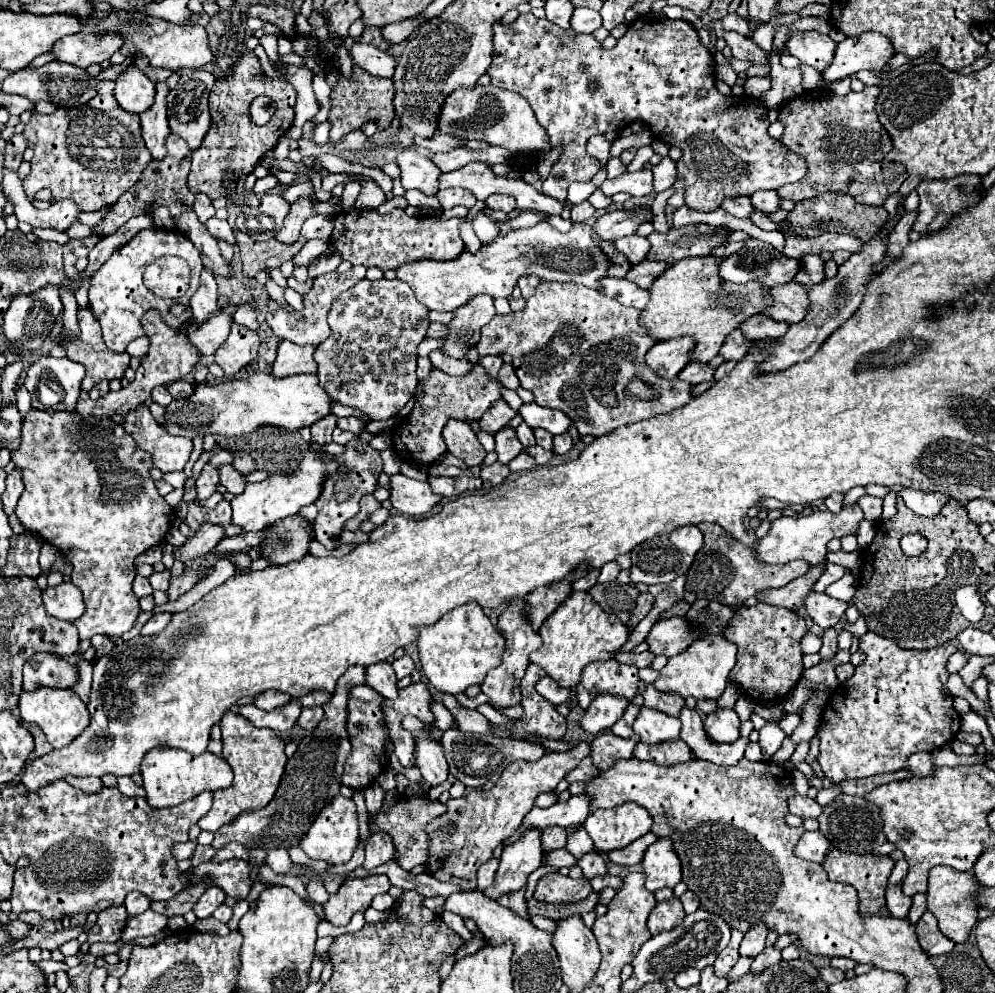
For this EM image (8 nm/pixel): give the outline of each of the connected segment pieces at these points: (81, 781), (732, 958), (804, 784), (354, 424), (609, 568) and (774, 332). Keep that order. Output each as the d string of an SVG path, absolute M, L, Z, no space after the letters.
M67 776L67 782L79 790L83 790L83 792L89 792L89 794L97 794L105 786L101 782L101 778L71 778L71 776Z
M731 930L731 940L727 944L725 950L719 952L713 968L715 968L715 974L717 976L727 976L729 970L735 966L735 962L739 960L739 944L743 940L743 932L737 932L737 930Z
M793 770L791 778L797 793L801 796L806 796L810 787L805 775L799 770Z
M351 416L351 418L339 418L339 420L337 420L337 426L343 428L343 430L347 430L347 432L353 432L355 436L359 436L359 434L365 430L367 424L365 424L363 420Z
M607 562L607 564L601 568L599 582L613 582L619 572L621 572L621 566L619 566L617 562Z
M757 314L751 320L747 320L741 326L741 332L749 336L749 340L761 340L761 338L781 338L789 330L787 322L775 322L773 318L765 314Z

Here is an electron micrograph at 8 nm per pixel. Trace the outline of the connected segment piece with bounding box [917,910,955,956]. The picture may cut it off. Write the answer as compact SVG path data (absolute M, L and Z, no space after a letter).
M929 910L917 922L917 936L919 936L919 944L923 946L923 950L929 956L945 954L955 948L955 942L949 940L945 934L941 934L941 930L937 926L937 918Z

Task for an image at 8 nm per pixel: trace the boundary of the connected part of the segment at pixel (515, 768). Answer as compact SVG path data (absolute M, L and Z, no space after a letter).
M577 744L569 752L545 752L537 762L519 760L503 770L495 788L489 792L473 788L457 800L449 798L447 812L425 826L425 832L429 832L429 860L425 862L425 872L439 882L451 882L465 890L475 890L479 866L485 864L493 856L493 850L521 826L525 814L533 808L535 798L541 792L553 792L585 756L589 756L589 744Z

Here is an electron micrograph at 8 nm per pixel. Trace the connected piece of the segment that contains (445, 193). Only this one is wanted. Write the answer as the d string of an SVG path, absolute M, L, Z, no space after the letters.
M445 188L445 190L439 190L437 194L437 200L441 202L443 210L447 208L453 208L453 206L465 206L465 208L473 208L475 206L475 196L465 190L465 188Z

